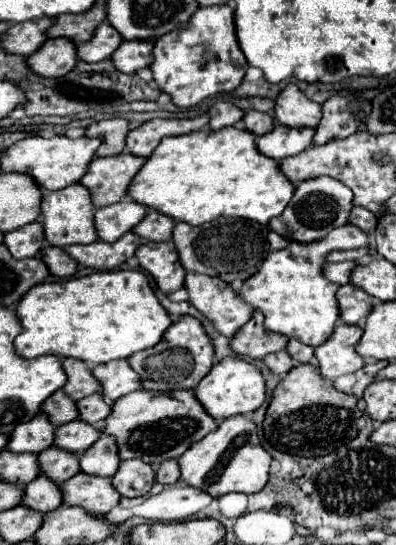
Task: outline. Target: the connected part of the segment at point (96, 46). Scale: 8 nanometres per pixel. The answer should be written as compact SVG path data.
M103 22L95 28L91 40L77 46L77 56L83 62L101 62L105 58L111 58L111 54L117 50L121 42L123 38L119 36L119 32L111 24Z

